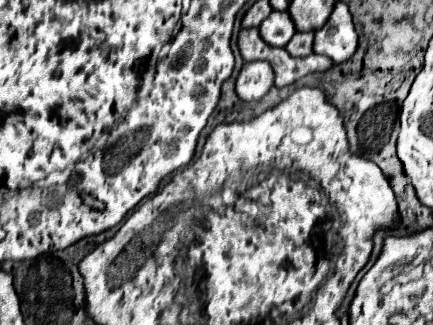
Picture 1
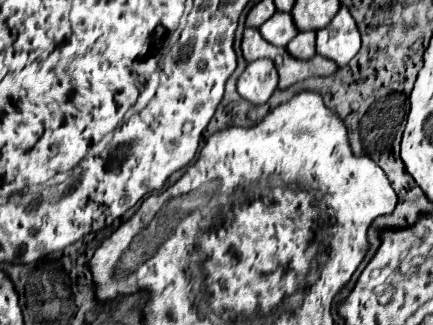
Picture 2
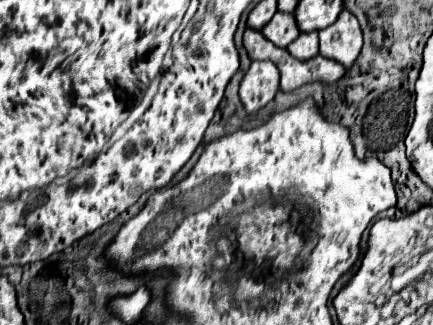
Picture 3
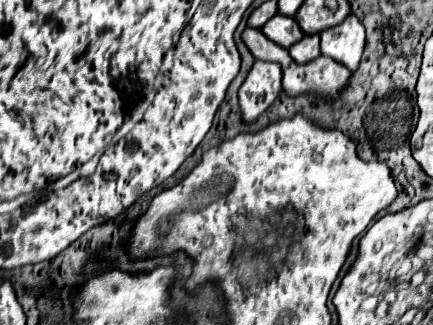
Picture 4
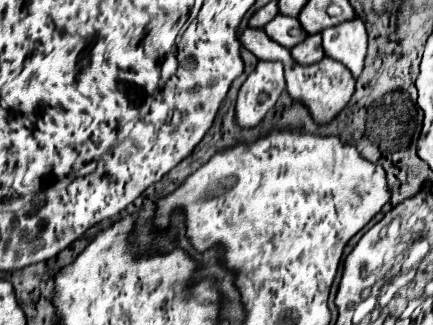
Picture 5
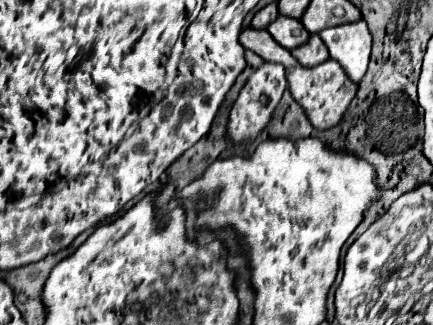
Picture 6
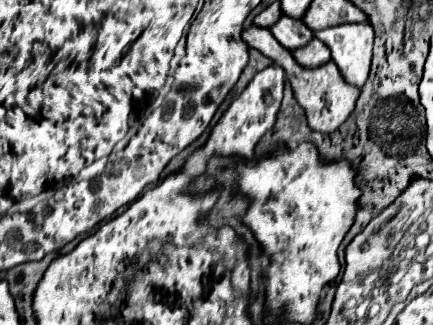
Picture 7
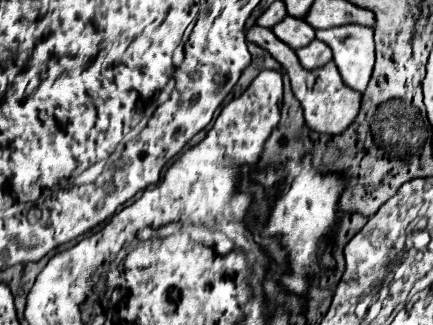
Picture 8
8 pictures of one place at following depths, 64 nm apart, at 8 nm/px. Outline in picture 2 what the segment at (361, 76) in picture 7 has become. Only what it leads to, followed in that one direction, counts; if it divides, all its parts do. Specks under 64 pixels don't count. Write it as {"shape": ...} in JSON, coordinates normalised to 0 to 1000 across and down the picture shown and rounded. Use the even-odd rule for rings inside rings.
{"shape":[[[790,18],[771,62],[730,105],[730,160],[771,185],[781,203],[799,203],[831,154],[831,98],[799,18]]]}

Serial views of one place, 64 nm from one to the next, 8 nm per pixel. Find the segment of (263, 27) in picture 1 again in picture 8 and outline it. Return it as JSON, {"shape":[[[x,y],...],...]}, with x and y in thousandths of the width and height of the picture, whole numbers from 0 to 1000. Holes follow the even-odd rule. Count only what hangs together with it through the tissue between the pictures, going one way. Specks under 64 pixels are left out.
{"shape":[[[661,49],[651,68],[642,68],[633,86],[633,105],[661,129],[670,148],[688,154],[702,148],[707,135],[716,135],[730,111],[725,111],[725,86],[697,62],[697,55],[679,55],[679,49]]]}

